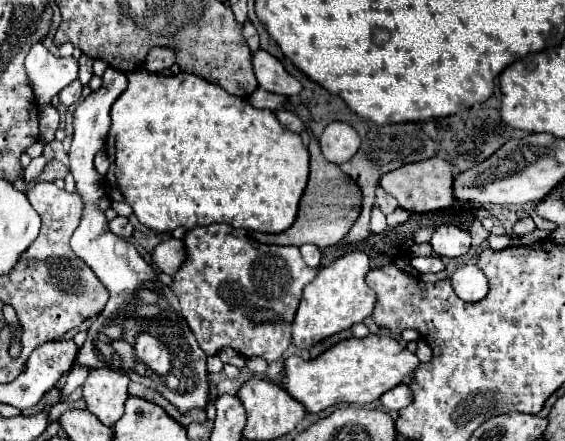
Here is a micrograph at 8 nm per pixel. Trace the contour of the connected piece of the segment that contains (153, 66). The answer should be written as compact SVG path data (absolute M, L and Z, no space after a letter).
M157 47L157 49L151 49L145 57L145 63L143 63L143 69L147 73L157 73L157 71L163 71L163 69L169 69L171 65L175 63L175 53L171 49L163 49L163 47Z

